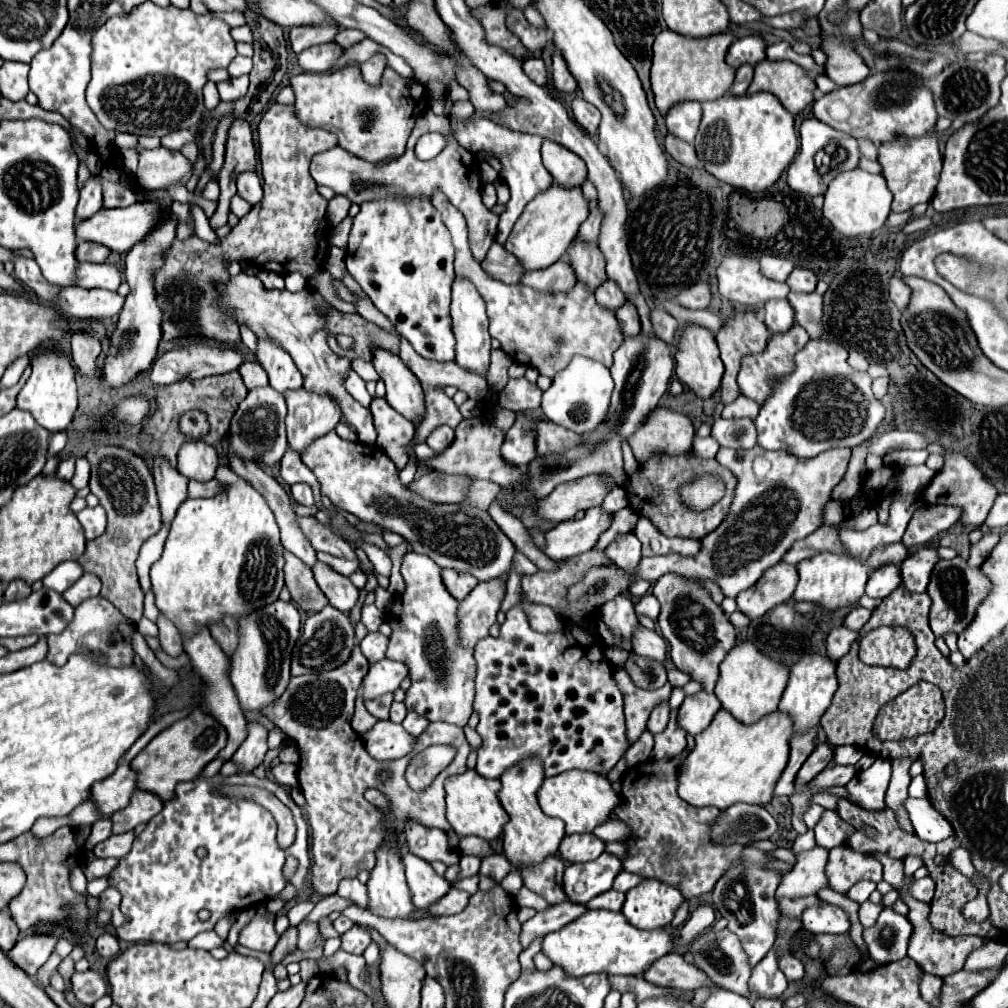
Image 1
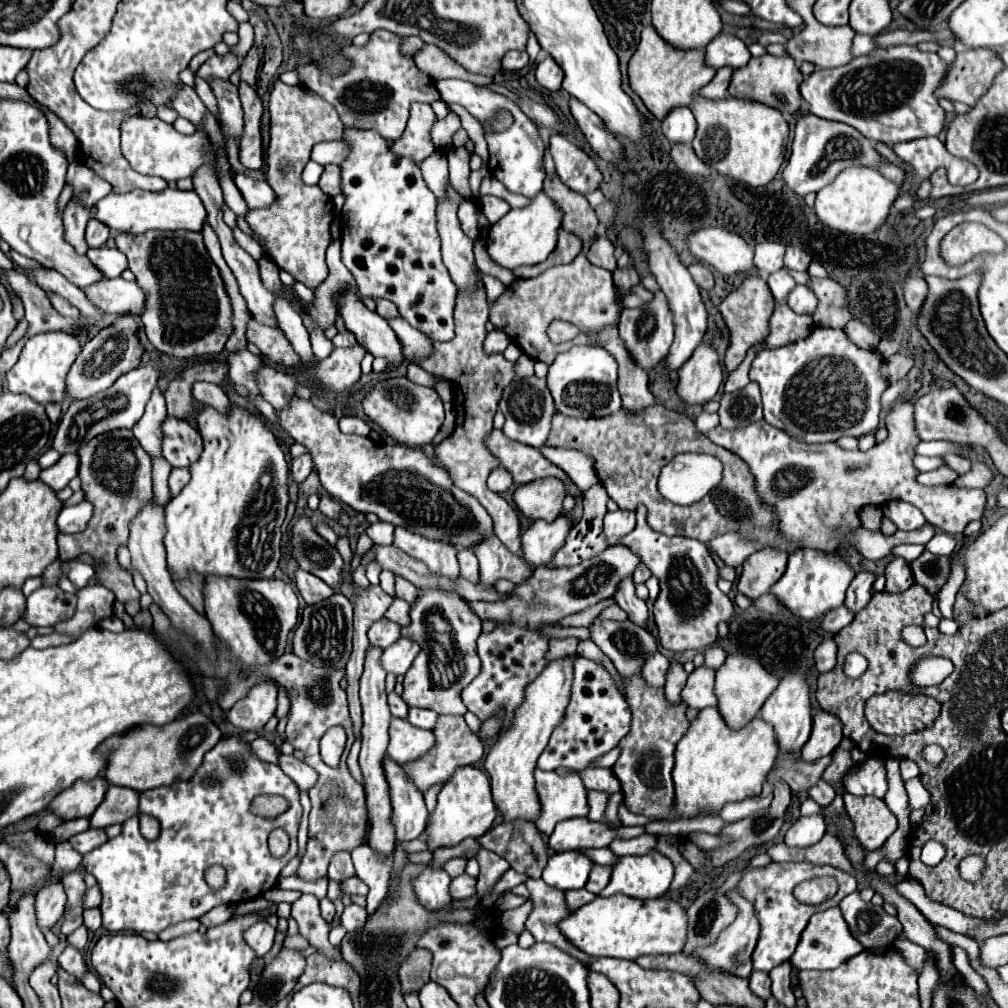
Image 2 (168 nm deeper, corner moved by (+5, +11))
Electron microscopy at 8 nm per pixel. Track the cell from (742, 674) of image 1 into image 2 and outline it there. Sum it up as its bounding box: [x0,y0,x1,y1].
[715,653,779,727]

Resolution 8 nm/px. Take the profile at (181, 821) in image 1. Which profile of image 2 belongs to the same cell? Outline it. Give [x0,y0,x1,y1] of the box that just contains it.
[83,739,301,933]

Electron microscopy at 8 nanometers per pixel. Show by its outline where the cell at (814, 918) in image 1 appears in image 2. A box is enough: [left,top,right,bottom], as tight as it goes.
[791,907,863,969]

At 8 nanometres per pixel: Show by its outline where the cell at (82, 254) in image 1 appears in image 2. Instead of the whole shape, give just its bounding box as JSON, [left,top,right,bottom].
[85,219,109,247]

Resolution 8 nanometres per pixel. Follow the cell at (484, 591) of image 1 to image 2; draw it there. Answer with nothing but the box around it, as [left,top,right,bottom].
[475,537,529,587]

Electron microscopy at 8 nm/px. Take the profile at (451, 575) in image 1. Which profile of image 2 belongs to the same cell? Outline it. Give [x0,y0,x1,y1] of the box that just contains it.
[457,551,479,583]

